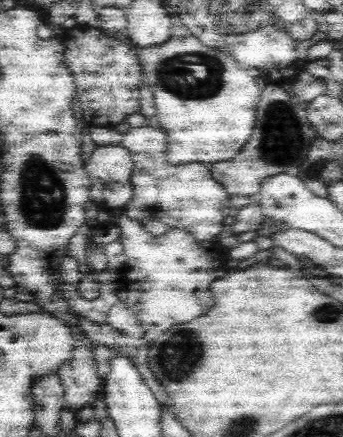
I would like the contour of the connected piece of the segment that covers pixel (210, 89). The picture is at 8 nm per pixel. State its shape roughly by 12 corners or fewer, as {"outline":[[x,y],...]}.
{"outline":[[176,19],[136,49],[173,166],[251,140],[255,77]]}

